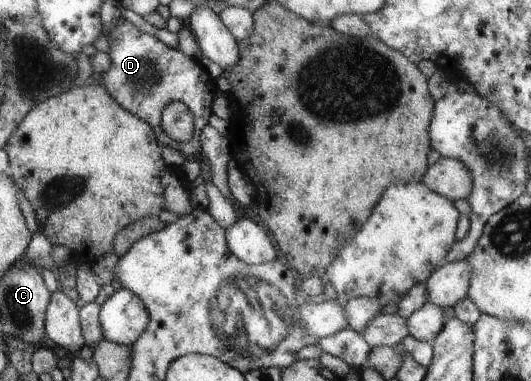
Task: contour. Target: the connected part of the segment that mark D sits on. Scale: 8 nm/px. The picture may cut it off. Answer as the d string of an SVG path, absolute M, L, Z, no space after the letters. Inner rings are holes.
M126 19L116 20L108 30L101 30L107 37L110 50L110 67L107 72L95 79L104 81L103 88L114 98L114 101L139 120L152 126L160 146L168 145L187 158L202 156L200 132L209 125L213 116L212 104L218 94L216 80L212 79L201 65L200 60L186 56L180 49L172 49ZM182 102L194 116L194 134L188 142L177 142L166 135L161 128L161 115L168 104Z

